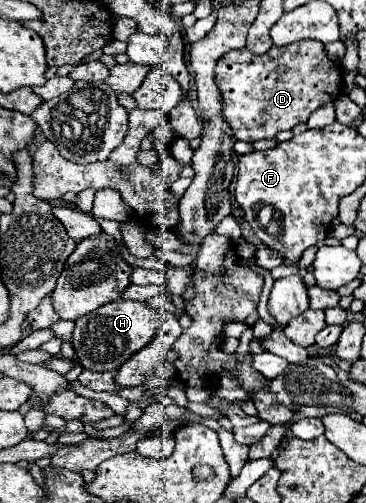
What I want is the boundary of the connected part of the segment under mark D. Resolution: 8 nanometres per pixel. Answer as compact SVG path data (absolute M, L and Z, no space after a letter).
M298 41L286 47L274 45L264 55L252 55L248 49L226 53L216 65L216 83L224 97L224 119L232 125L234 137L250 143L306 123L312 111L338 99L342 69L326 55L324 43Z

